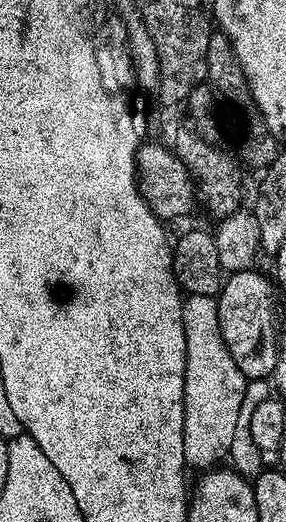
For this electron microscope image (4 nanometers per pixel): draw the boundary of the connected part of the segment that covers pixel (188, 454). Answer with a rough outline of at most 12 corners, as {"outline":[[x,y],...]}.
{"outline":[[216,297],[184,298],[183,459],[216,466],[242,428],[247,379]]}

